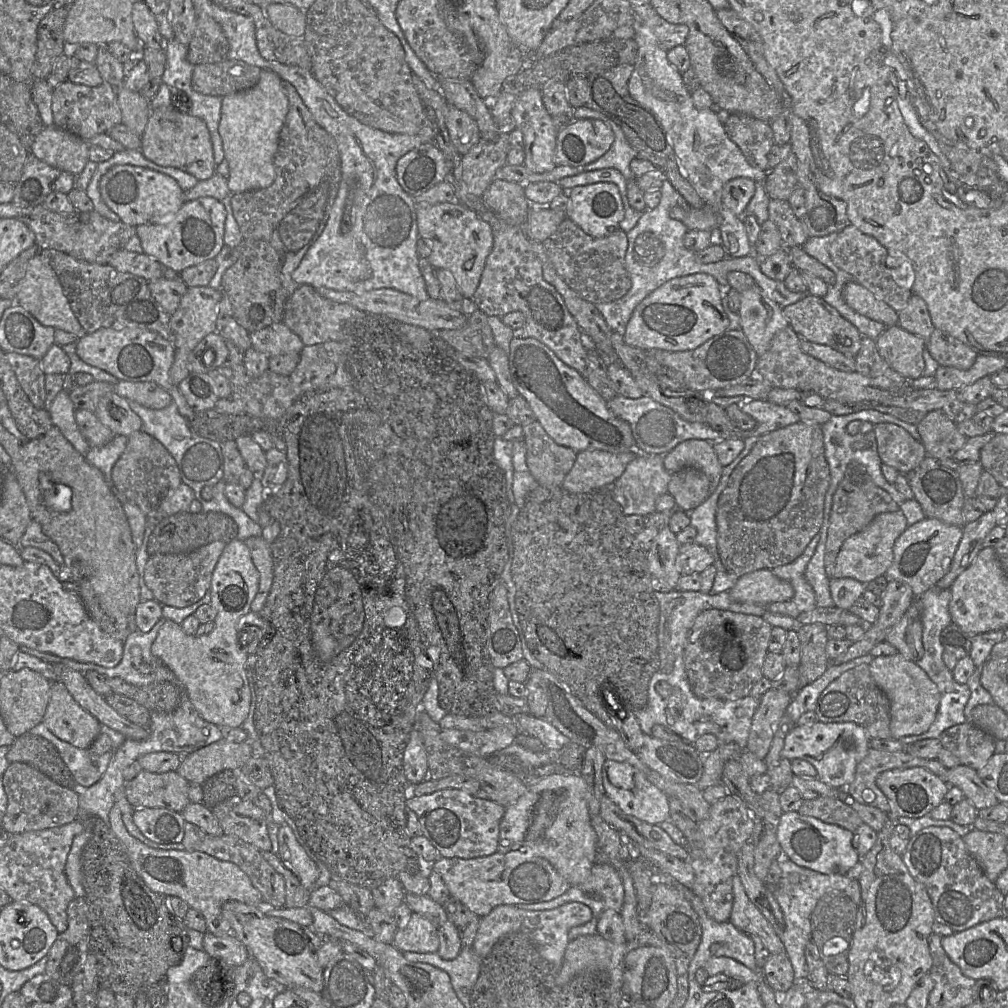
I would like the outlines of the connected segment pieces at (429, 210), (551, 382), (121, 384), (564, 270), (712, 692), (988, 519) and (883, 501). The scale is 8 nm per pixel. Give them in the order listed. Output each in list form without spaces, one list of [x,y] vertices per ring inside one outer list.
[[[457,201],[434,205],[416,203],[416,217],[419,236],[427,239],[431,246],[428,260],[432,267],[449,270],[463,296],[473,299],[493,247],[490,224]]]
[[[517,333],[507,354],[511,381],[519,396],[531,407],[536,420],[559,445],[577,453],[603,450],[611,453],[636,451],[629,424],[617,418],[605,401],[573,368],[564,364],[552,350],[535,338],[522,338]]]
[[[119,381],[115,392],[127,399],[151,409],[162,409],[172,403],[171,395],[154,382]]]
[[[566,217],[542,244],[559,276],[580,297],[592,304],[616,301],[631,288],[631,279],[625,269],[628,239],[623,230],[617,229],[607,236],[594,238]]]
[[[728,610],[702,611],[688,631],[683,660],[692,692],[701,699],[718,698],[734,701],[750,695],[754,685],[761,680],[763,664],[768,653],[771,625],[762,617]]]
[[[994,510],[983,513],[977,520],[963,526],[962,538],[949,570],[936,584],[940,589],[951,588],[956,578],[968,568],[983,548],[985,537],[995,526],[997,525]]]
[[[851,462],[832,497],[824,557],[827,576],[832,578],[837,555],[847,538],[864,529],[878,514],[898,510],[900,510],[899,505],[887,491],[872,481],[865,468],[856,462]]]

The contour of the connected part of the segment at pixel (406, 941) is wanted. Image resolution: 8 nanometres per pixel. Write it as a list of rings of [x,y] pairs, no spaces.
[[[413,912],[404,927],[398,928],[393,945],[400,951],[434,953],[439,949],[436,925],[427,917]]]

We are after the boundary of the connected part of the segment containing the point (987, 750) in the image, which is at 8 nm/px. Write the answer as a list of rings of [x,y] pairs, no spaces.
[[[969,721],[946,729],[939,739],[962,765],[976,771],[995,753],[996,740]]]

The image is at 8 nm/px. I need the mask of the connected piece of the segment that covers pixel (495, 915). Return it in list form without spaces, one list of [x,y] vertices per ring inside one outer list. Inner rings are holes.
[[[568,902],[549,910],[529,910],[514,905],[498,905],[486,916],[480,917],[479,928],[472,948],[483,959],[501,937],[508,933],[521,932],[533,942],[541,957],[551,967],[559,969],[570,942],[569,931],[573,927],[589,922],[592,917],[591,909],[580,902]]]

